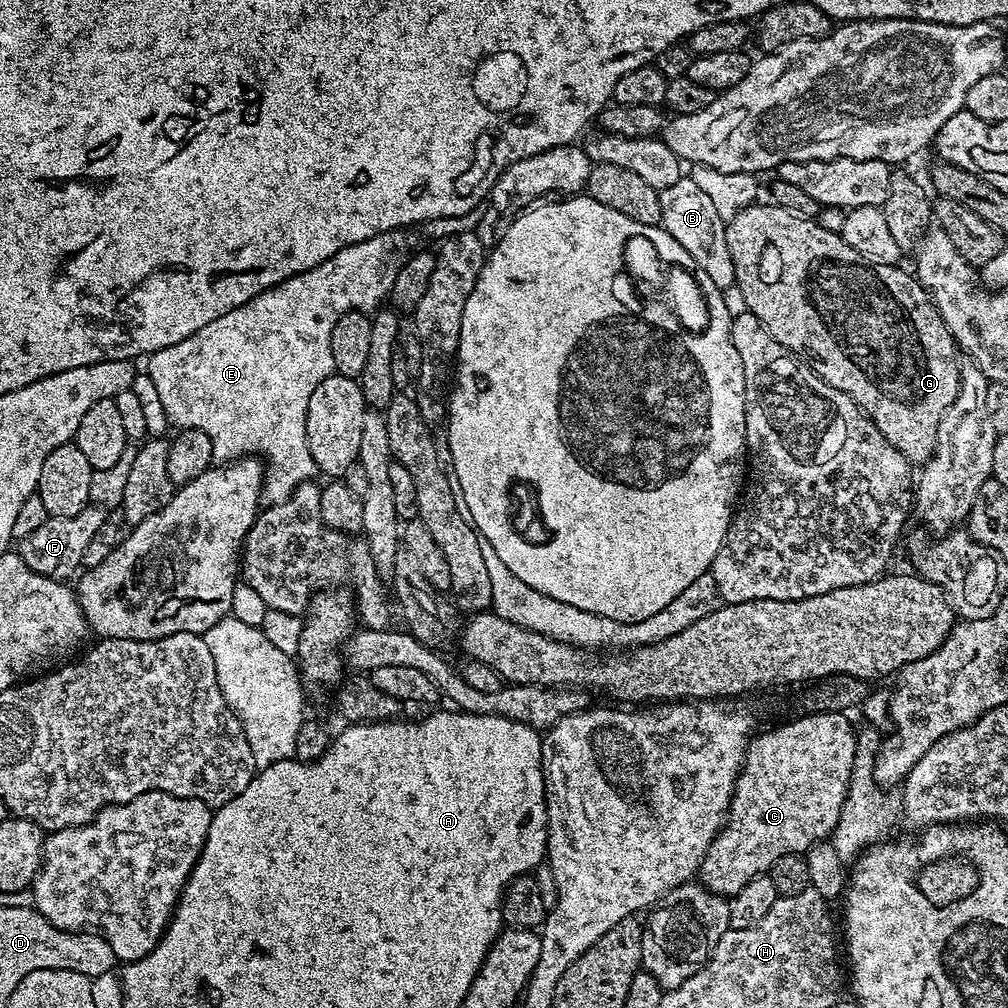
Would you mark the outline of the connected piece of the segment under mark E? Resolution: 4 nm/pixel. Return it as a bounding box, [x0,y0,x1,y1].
[146,230,412,506]

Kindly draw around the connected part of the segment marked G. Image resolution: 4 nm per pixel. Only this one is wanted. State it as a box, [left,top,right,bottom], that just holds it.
[724,202,961,466]

